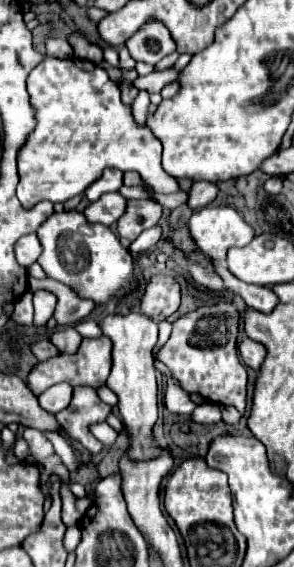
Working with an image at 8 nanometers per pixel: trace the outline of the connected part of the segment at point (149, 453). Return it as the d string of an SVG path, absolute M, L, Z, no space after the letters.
M128 313L128 315L108 315L102 321L102 333L112 341L112 373L106 381L106 385L116 393L118 397L118 411L122 417L122 425L124 425L124 433L128 435L128 449L126 455L132 461L146 461L146 459L154 459L160 457L164 451L164 447L158 445L158 441L152 435L152 427L158 419L158 389L156 389L156 369L154 369L154 359L152 359L152 347L156 345L158 339L158 323L152 321L146 315L140 313Z

